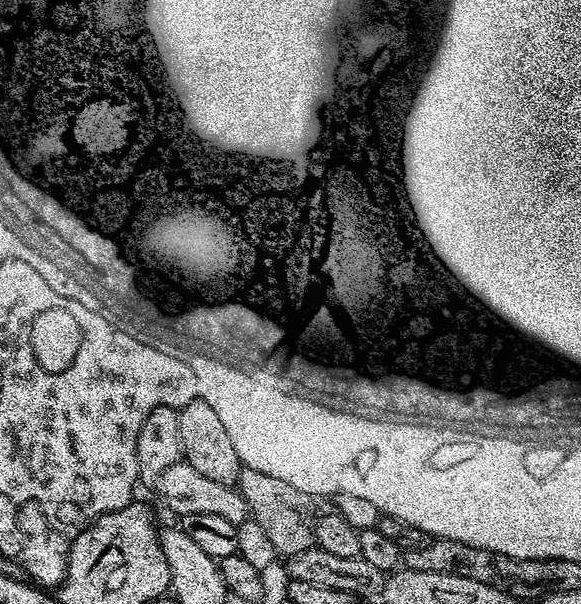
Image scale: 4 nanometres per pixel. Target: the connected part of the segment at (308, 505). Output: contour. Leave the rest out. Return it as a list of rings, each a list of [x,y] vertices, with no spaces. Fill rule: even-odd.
[[[248,468],[242,469],[237,481],[237,490],[245,501],[252,521],[262,529],[280,555],[285,554],[284,557],[290,558],[314,545],[315,532],[312,528],[314,495],[292,487],[279,477],[267,476],[266,473]]]

